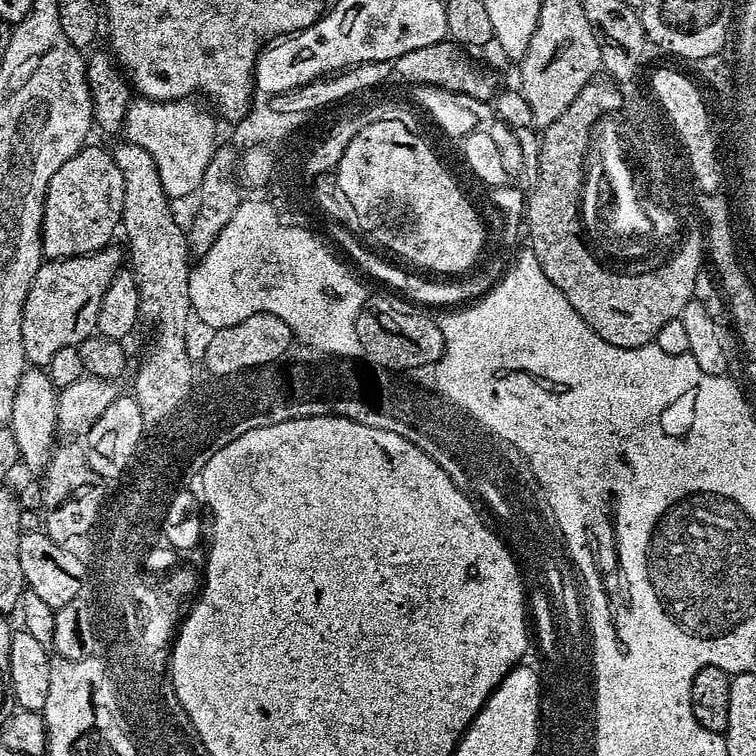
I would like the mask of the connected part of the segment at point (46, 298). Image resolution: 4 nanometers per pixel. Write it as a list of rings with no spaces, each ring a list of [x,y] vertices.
[[[115,246],[89,252],[87,256],[67,256],[65,260],[45,259],[26,294],[22,310],[24,358],[29,365],[46,366],[58,350],[75,348],[96,332],[98,306],[102,294],[121,271],[120,252]]]

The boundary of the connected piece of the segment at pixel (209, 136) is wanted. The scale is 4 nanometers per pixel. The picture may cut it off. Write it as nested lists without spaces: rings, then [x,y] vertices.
[[[138,98],[129,105],[122,125],[125,141],[146,150],[153,158],[163,190],[172,200],[199,191],[202,174],[218,142],[215,115],[194,101],[192,98],[165,101]]]

